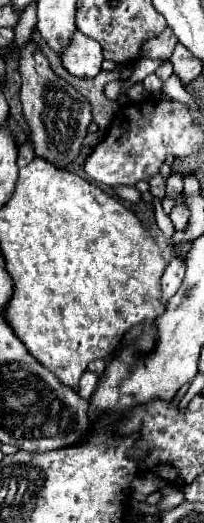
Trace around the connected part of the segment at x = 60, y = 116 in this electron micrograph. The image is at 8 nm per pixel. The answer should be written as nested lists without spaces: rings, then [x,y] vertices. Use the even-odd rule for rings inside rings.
[[[32,41],[22,49],[20,75],[22,75],[22,89],[20,89],[22,113],[30,127],[28,143],[34,147],[36,157],[42,157],[48,163],[66,169],[80,155],[82,141],[88,135],[88,125],[92,123],[90,101],[76,89],[72,89],[64,79],[56,77],[46,57]]]

